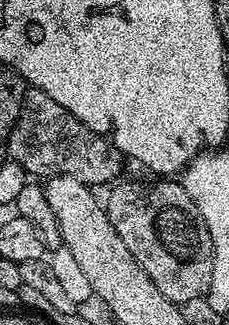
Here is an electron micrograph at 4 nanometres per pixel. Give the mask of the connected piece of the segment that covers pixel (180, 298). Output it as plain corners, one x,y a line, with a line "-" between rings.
171,178
152,181
152,184
116,183
105,196
109,222
113,222
113,230
129,246
129,254
141,262
141,270
153,278
153,286
165,298
180,306
187,306
190,300
202,301
213,282
213,242
209,230
182,183

